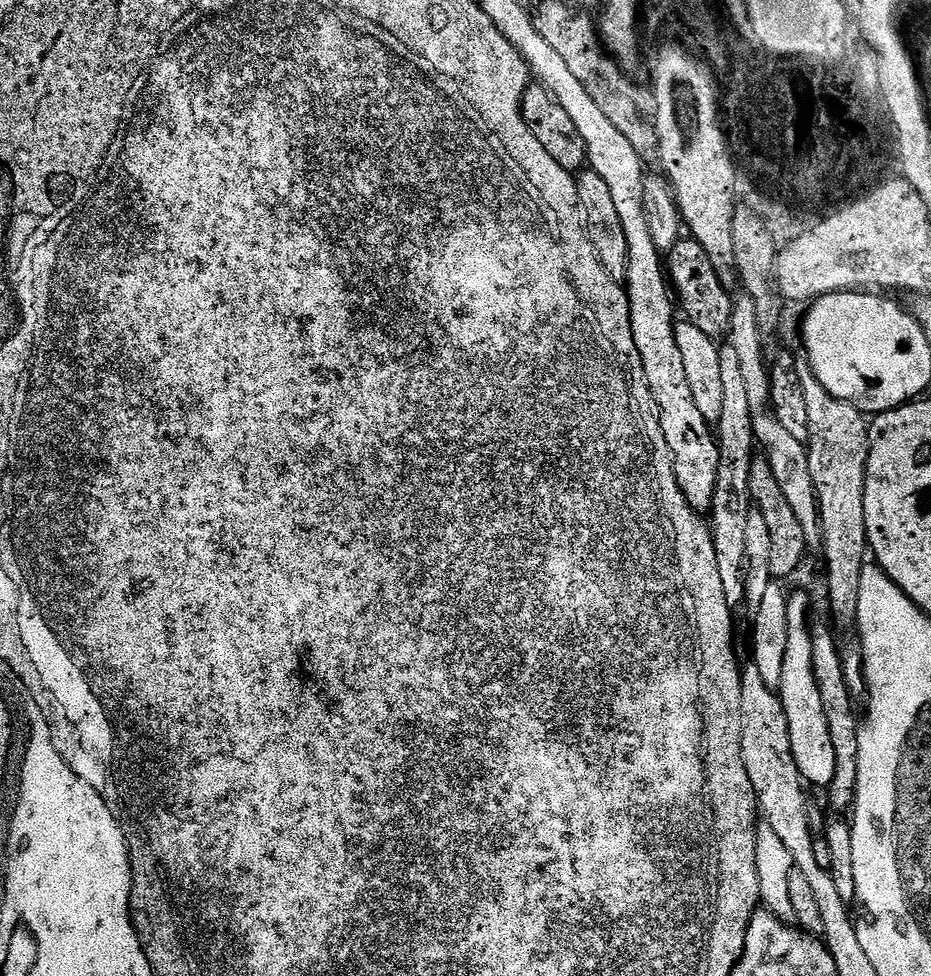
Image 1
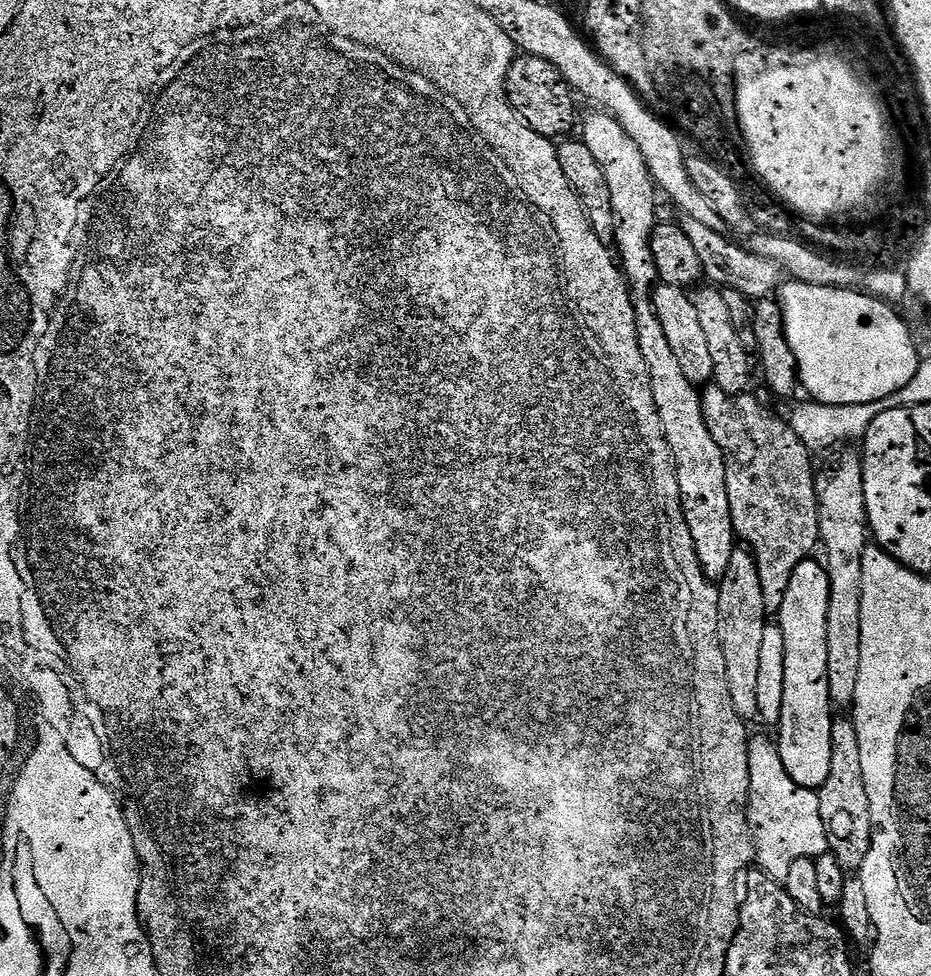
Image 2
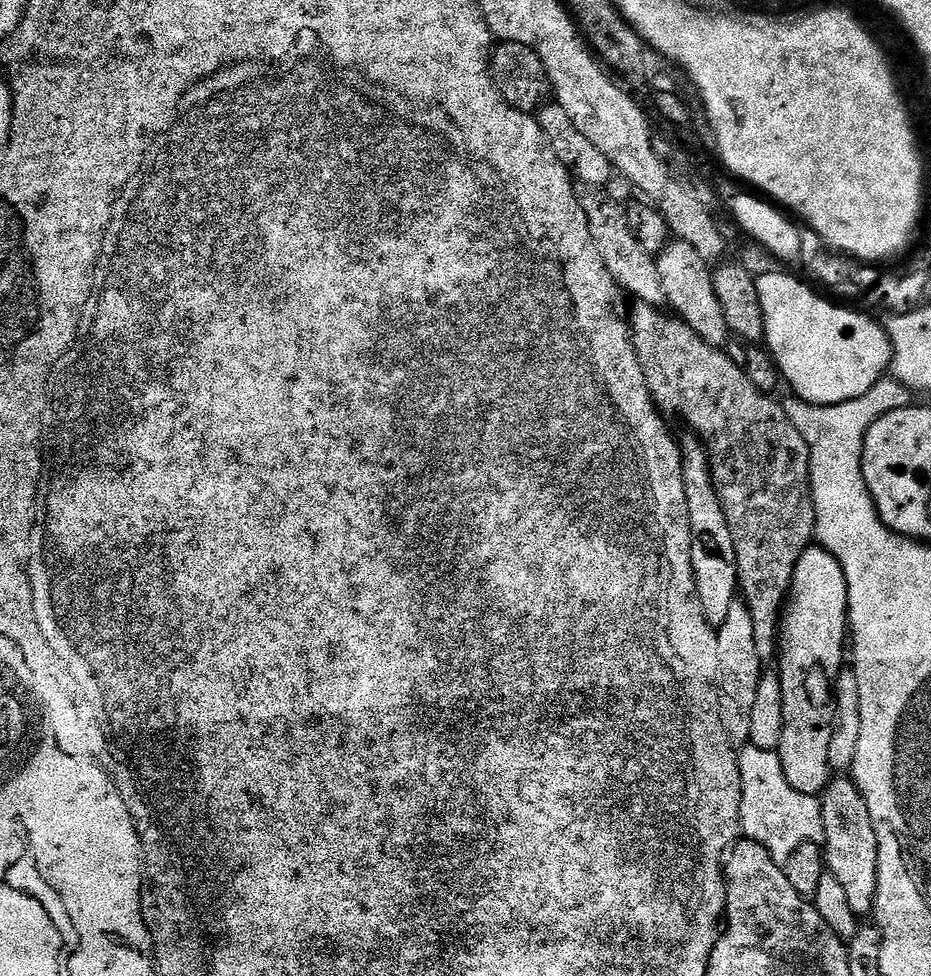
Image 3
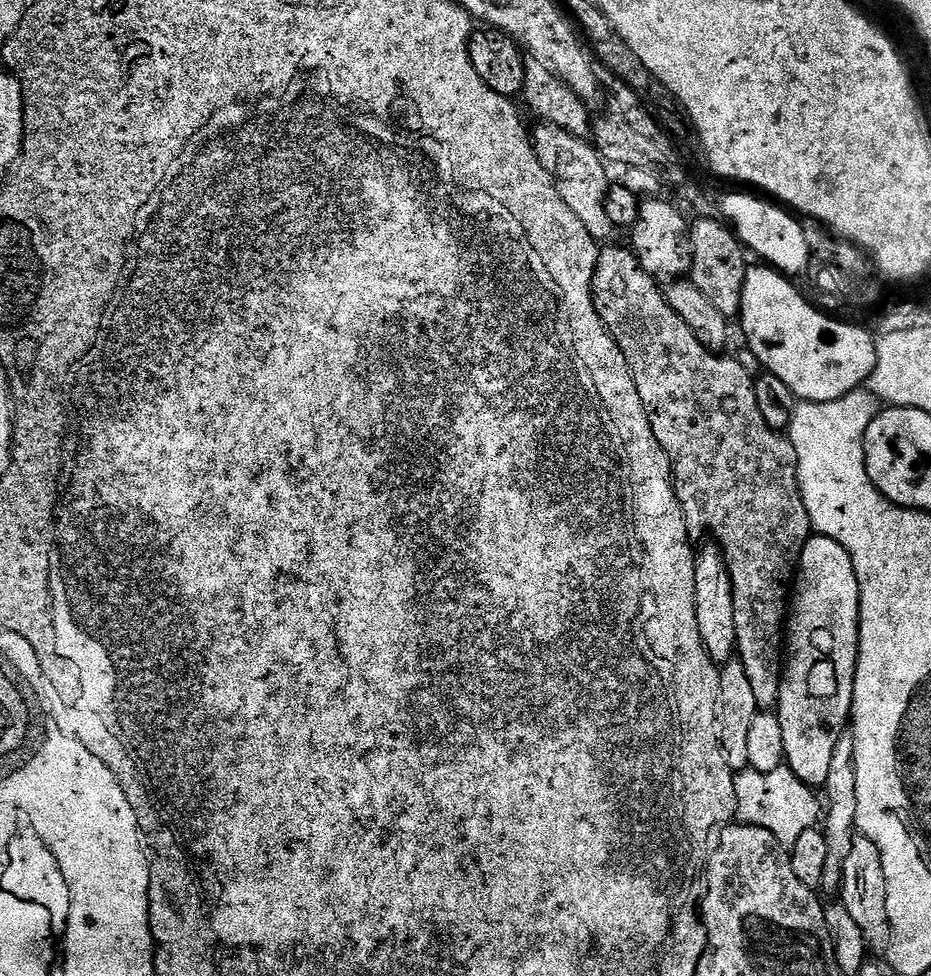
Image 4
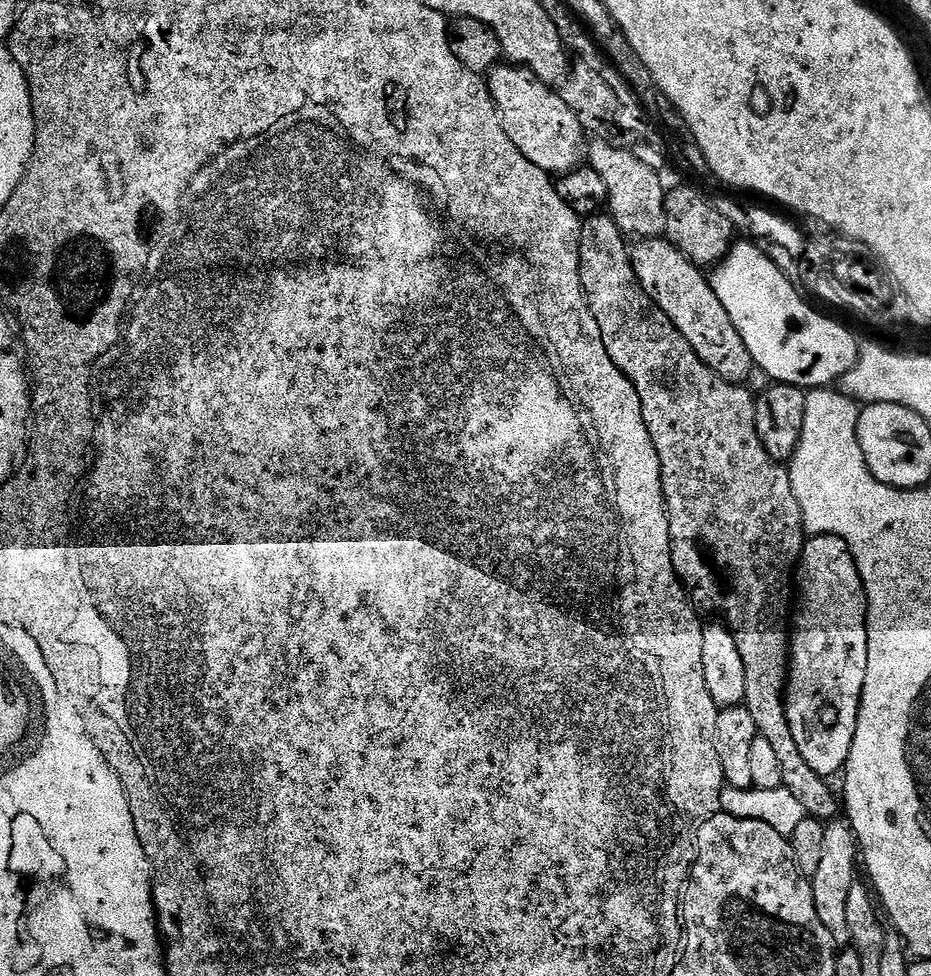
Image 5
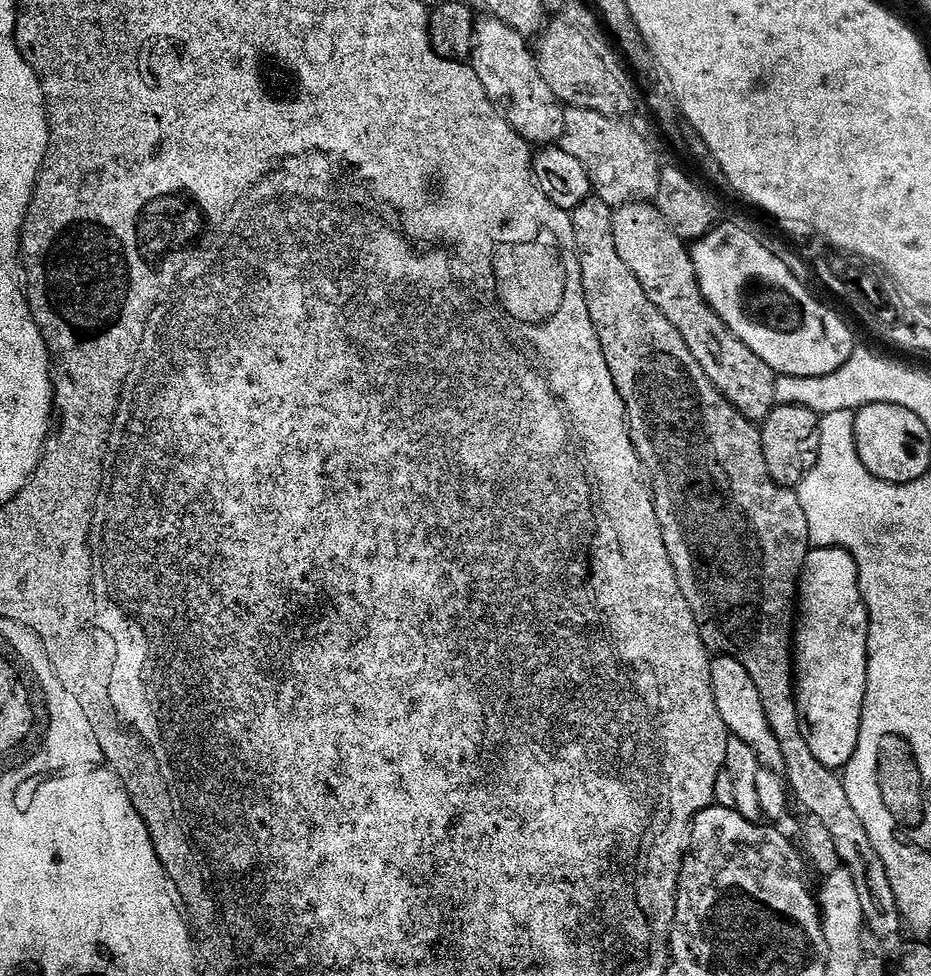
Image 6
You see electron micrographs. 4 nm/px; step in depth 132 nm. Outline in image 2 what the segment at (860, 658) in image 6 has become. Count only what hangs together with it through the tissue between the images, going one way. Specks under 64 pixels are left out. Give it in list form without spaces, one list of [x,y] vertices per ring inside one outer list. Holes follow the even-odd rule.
[[[816,558],[803,560],[790,574],[786,598],[778,613],[782,639],[786,641],[786,687],[782,693],[782,714],[778,743],[782,766],[798,786],[819,790],[830,774],[830,730],[834,705],[826,678],[826,613],[830,604],[829,569]]]

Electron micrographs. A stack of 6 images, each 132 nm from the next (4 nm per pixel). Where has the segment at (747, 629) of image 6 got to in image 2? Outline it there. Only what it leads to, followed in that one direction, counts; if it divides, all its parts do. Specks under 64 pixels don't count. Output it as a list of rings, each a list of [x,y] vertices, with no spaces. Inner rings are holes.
[[[708,386],[703,389],[700,402],[706,426],[726,462],[732,525],[758,566],[762,598],[766,598],[769,613],[779,613],[786,586],[790,586],[790,574],[821,543],[813,453],[794,434],[785,417],[783,420],[775,416],[752,394],[731,396],[726,390]]]

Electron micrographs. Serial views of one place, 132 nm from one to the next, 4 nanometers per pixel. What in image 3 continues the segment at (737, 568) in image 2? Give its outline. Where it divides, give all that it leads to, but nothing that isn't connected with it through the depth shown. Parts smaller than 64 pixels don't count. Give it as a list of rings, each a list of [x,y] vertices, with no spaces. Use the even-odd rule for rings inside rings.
[[[743,599],[730,606],[726,622],[716,629],[718,638],[718,674],[720,675],[720,713],[728,741],[743,746],[750,741],[750,714],[754,710],[754,694],[762,675],[762,661],[758,646],[754,646],[754,621]]]

